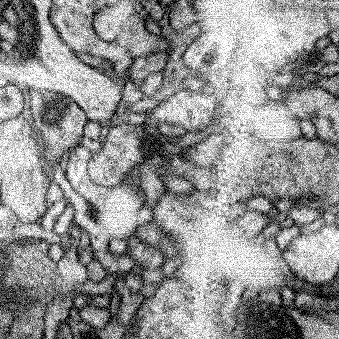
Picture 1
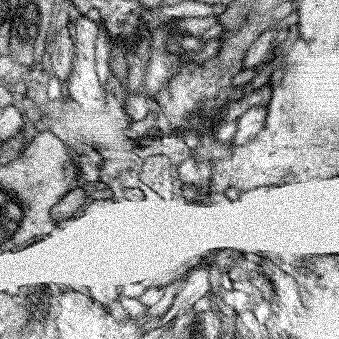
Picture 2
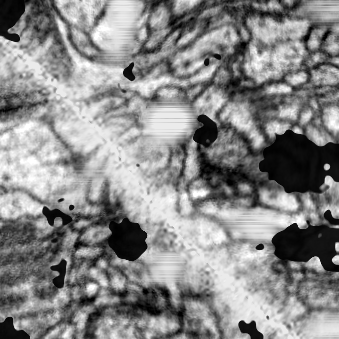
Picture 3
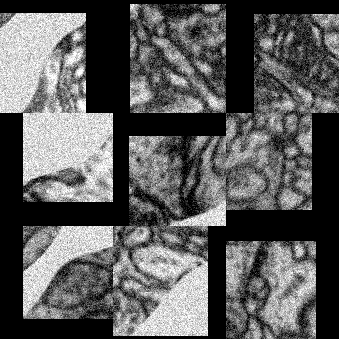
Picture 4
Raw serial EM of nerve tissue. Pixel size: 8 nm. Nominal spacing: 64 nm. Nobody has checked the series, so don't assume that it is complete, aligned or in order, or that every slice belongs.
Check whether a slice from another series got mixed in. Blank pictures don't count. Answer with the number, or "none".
none

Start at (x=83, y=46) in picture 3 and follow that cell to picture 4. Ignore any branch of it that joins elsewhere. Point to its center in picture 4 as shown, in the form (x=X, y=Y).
(x=335, y=45)

